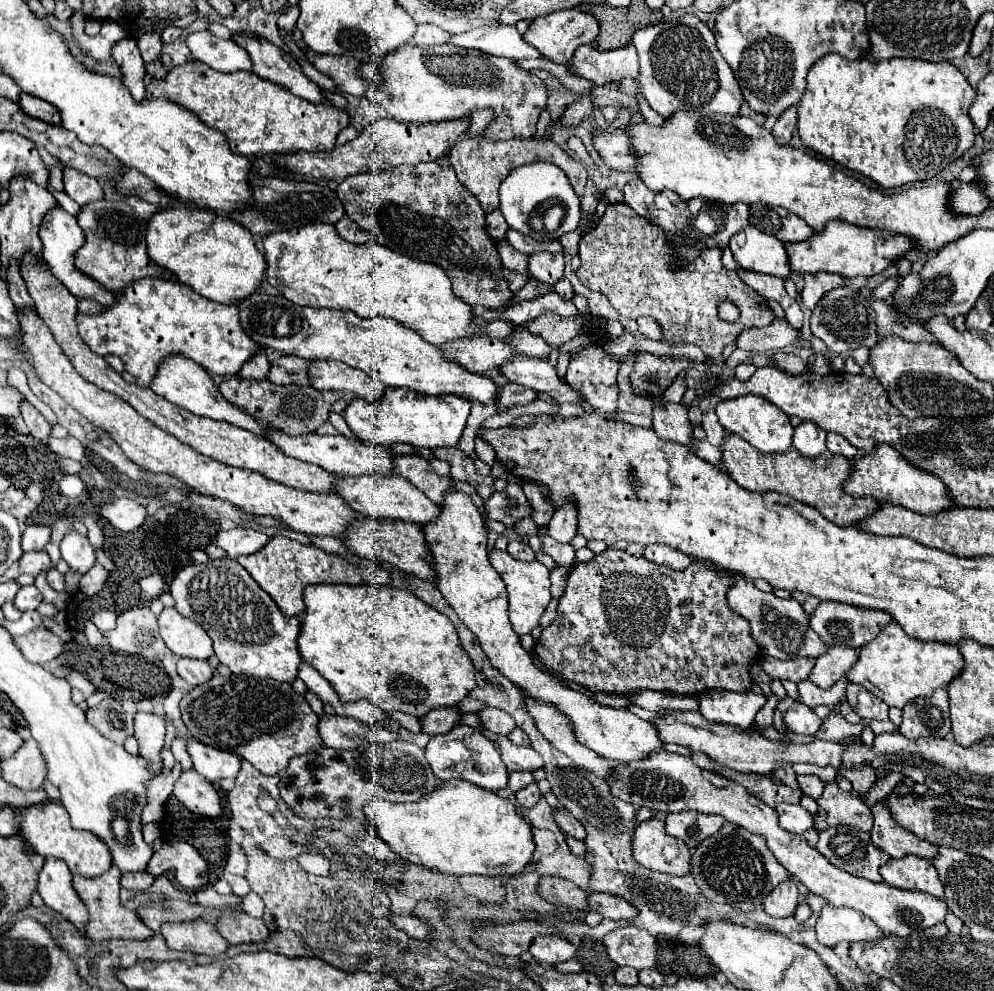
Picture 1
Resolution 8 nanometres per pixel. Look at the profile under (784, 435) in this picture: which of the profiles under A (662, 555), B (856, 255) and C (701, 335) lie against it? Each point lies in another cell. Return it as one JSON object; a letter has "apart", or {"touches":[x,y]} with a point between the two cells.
{"A":"apart","B":"apart","C":"apart"}

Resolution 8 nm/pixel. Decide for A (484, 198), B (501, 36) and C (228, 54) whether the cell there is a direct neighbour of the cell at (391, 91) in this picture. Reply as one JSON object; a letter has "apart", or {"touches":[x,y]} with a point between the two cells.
{"A":{"touches":[508,138]},"B":{"touches":[480,51]},"C":"apart"}

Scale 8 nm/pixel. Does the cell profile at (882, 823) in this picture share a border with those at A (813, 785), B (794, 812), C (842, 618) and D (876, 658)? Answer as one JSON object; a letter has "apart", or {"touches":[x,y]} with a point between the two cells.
{"A":"apart","B":"apart","C":"apart","D":"apart"}

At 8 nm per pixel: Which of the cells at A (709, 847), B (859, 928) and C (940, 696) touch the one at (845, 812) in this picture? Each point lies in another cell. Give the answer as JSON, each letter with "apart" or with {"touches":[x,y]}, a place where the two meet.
{"A":"apart","B":"apart","C":"apart"}

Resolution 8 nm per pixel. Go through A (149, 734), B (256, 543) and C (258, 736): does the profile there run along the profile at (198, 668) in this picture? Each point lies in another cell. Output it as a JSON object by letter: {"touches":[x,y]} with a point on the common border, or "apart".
{"A":"apart","B":"apart","C":{"touches":[205,683]}}

